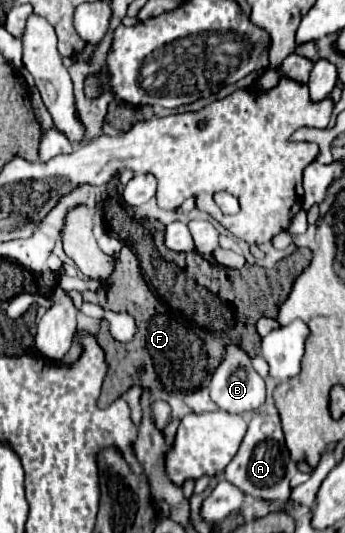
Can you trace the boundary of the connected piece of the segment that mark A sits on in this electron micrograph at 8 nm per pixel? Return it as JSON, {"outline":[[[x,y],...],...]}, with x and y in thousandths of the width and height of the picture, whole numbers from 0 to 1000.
{"outline":[[[733,777],[693,848],[675,856],[675,863],[652,878],[652,901],[687,912],[716,931],[826,942],[843,927],[838,901],[855,886],[861,886],[861,874],[838,859],[809,777]]]}

